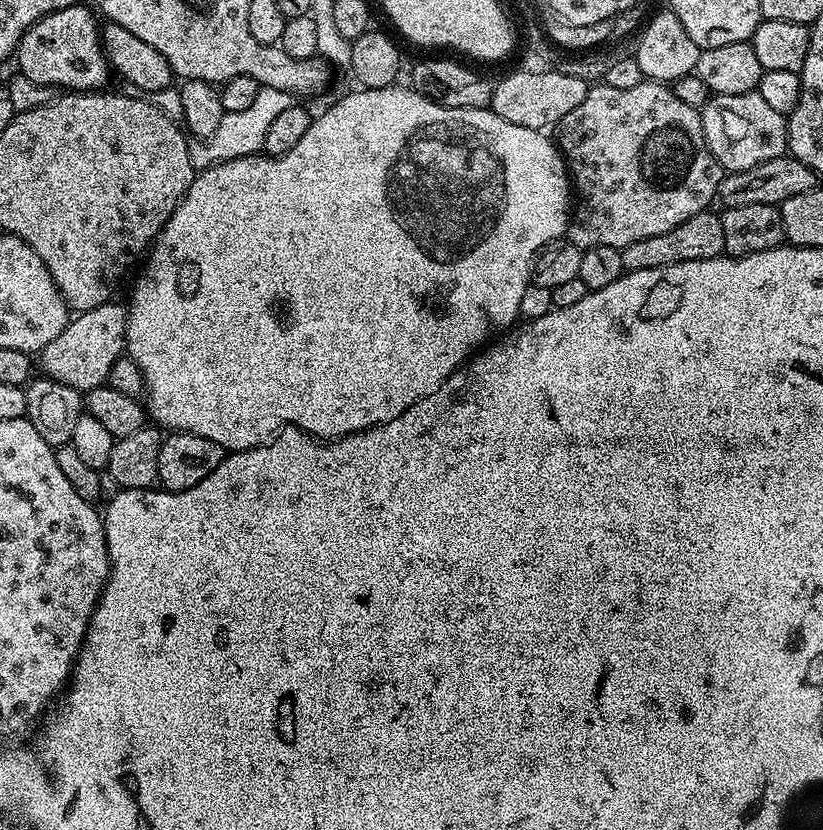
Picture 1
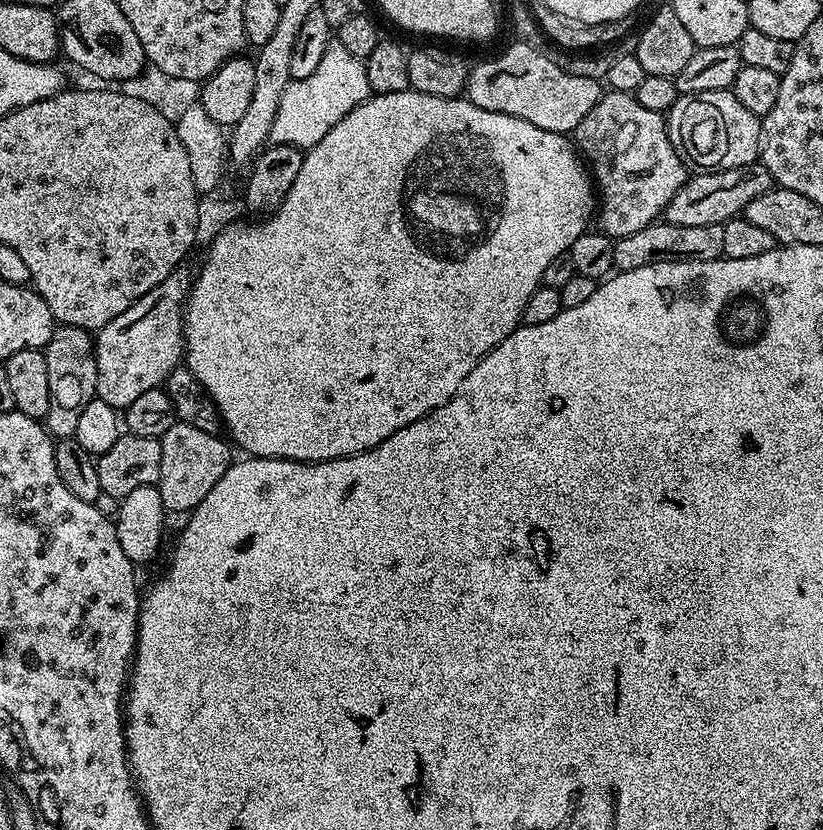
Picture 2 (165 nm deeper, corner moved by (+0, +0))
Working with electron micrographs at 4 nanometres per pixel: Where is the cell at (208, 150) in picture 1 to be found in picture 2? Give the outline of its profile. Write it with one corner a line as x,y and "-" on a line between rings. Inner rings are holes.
339,42
328,44
314,74
301,80
292,79
286,86
282,102
278,102
278,114
274,114
274,126
270,126
268,144
289,144
301,150
314,147
354,110
354,106
367,100
371,92
364,61
350,54

